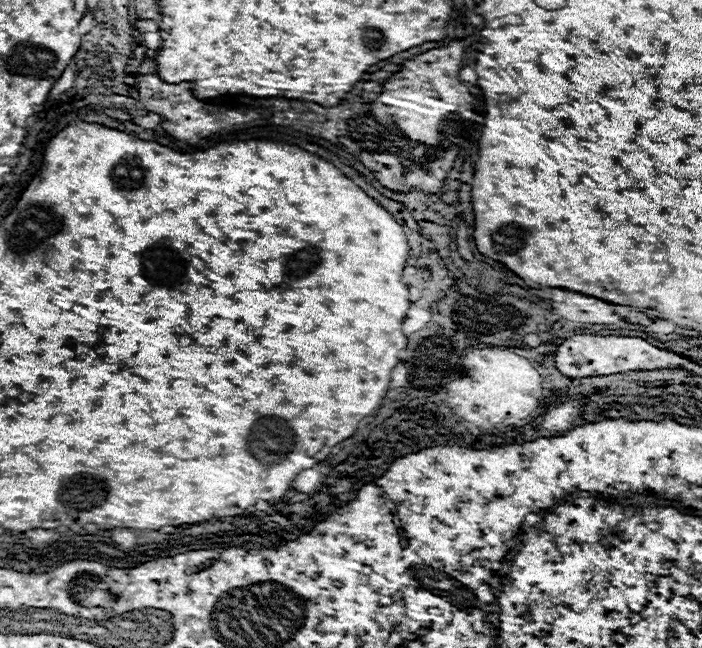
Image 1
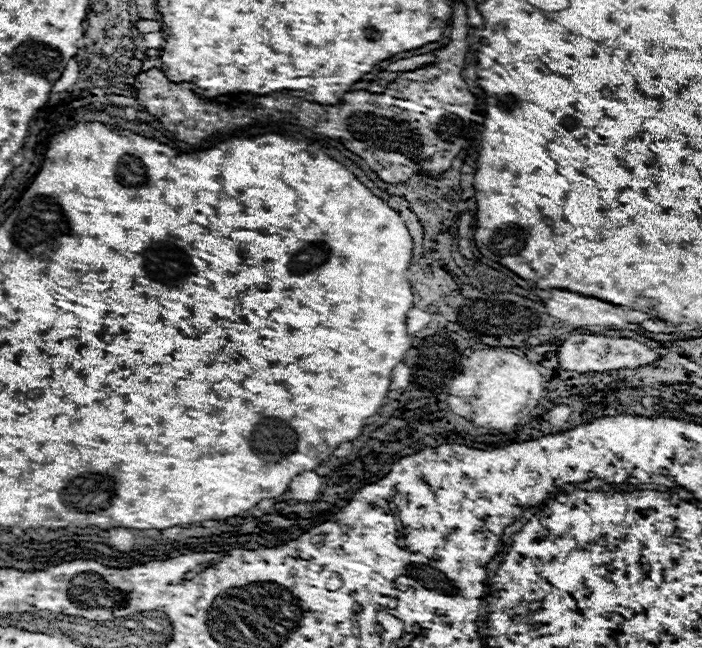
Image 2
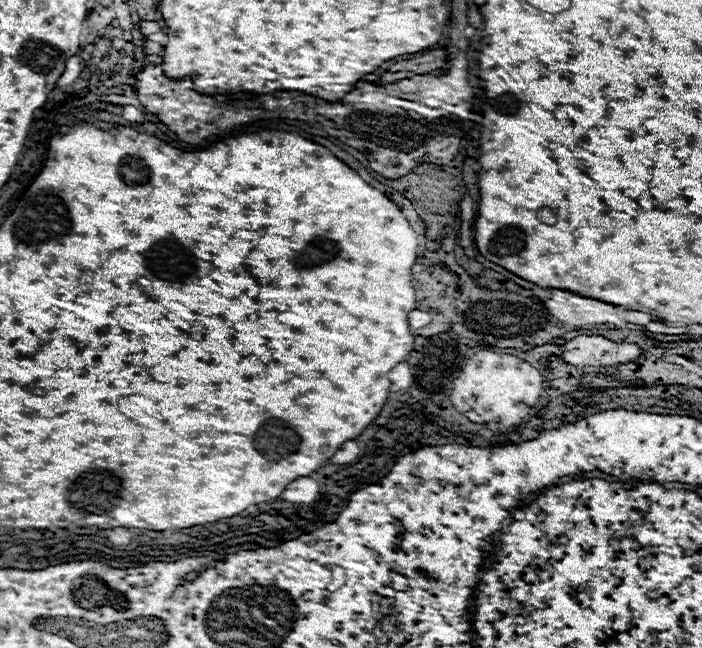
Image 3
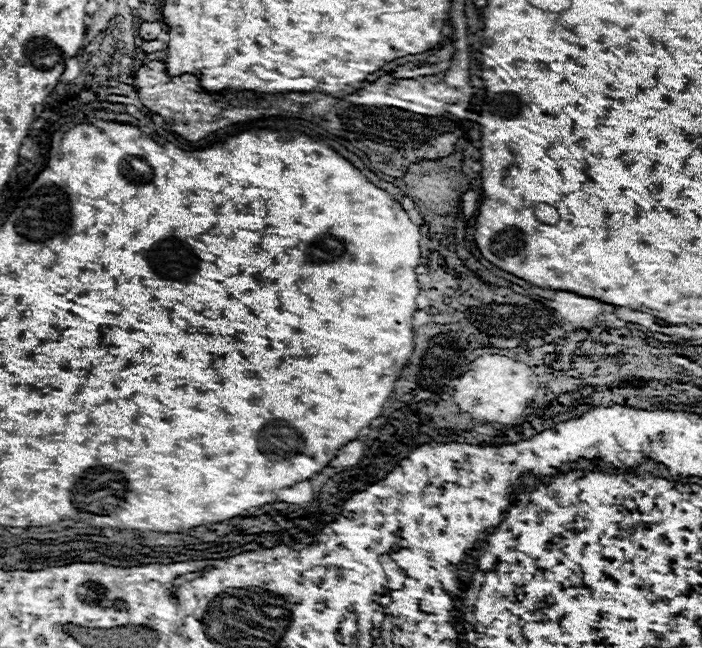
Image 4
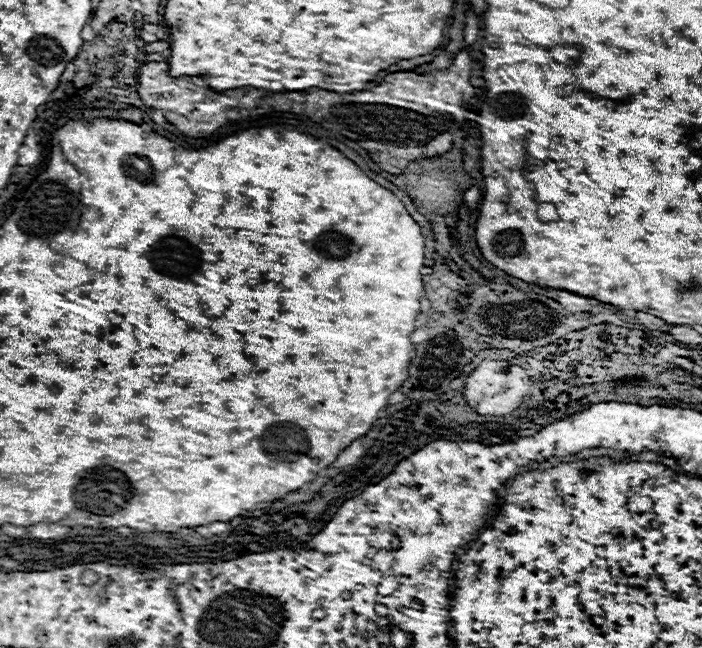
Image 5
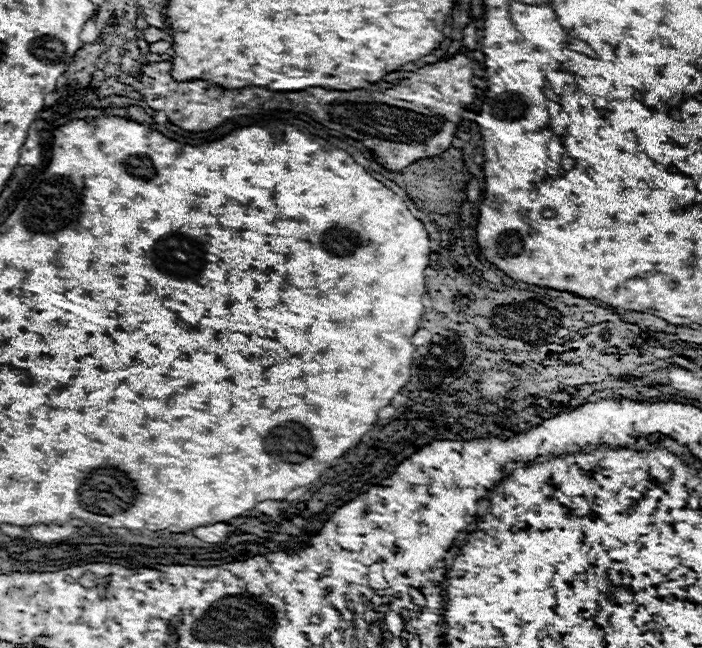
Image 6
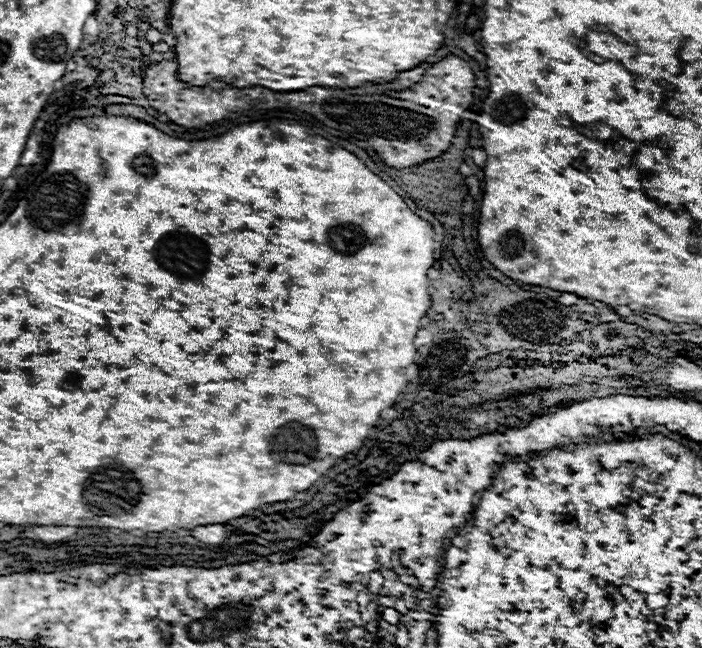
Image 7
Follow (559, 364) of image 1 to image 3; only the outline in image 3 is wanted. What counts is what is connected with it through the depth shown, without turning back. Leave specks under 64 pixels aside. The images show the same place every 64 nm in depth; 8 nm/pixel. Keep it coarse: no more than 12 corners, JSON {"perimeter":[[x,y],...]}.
{"perimeter":[[604,336],[564,344],[570,366],[614,366],[640,360],[642,350]]}

